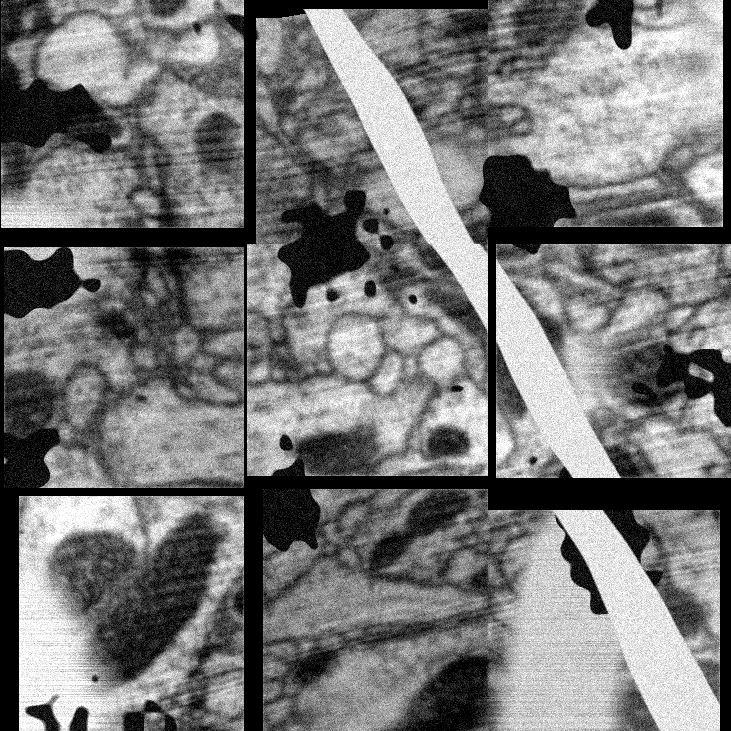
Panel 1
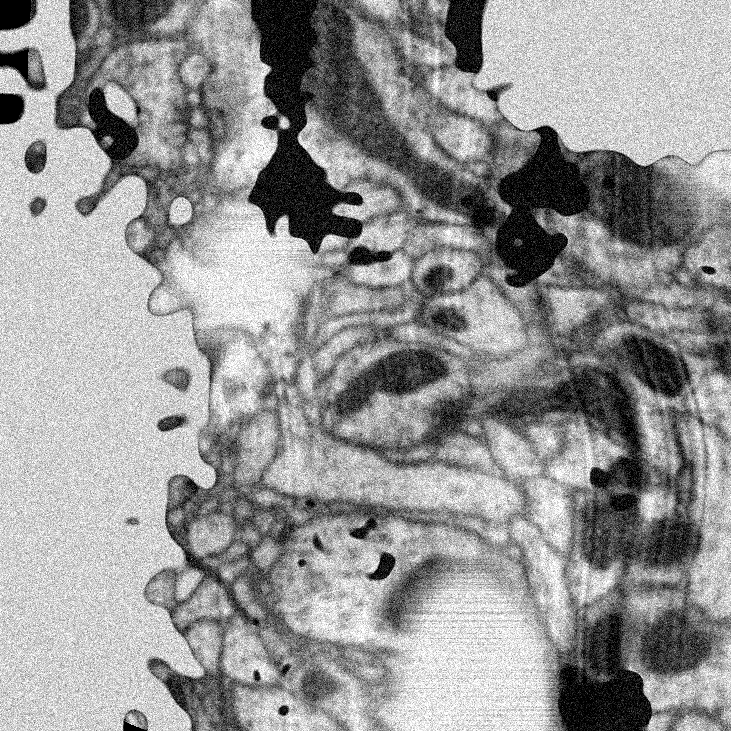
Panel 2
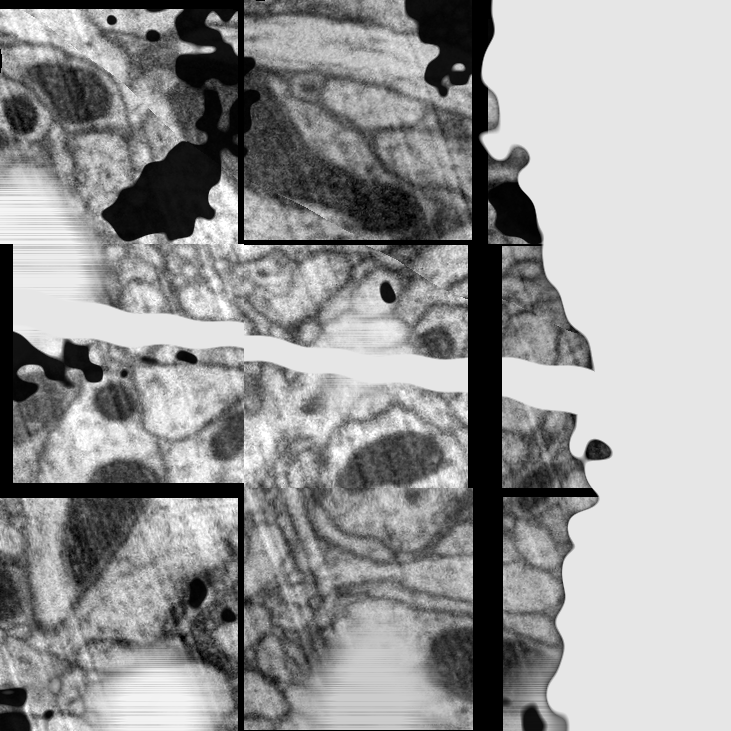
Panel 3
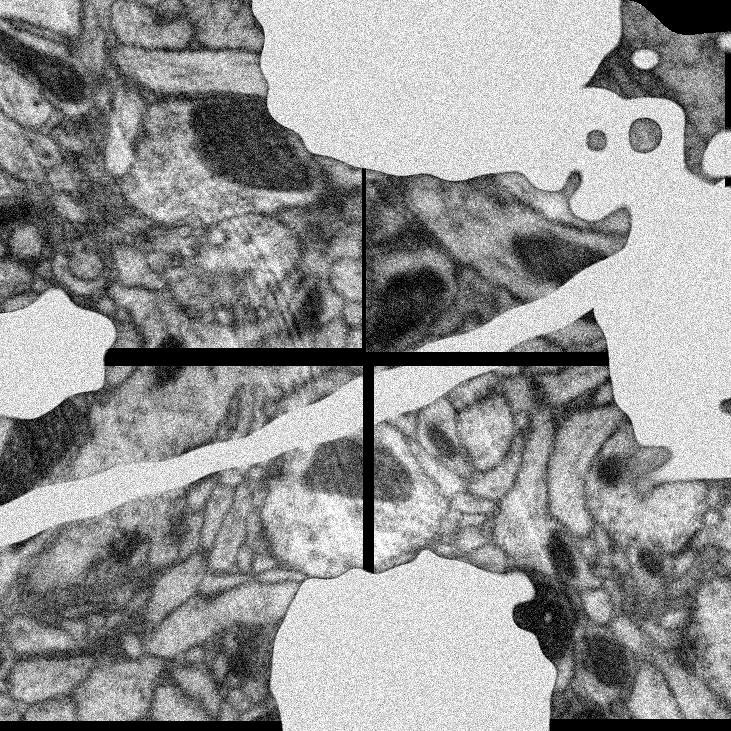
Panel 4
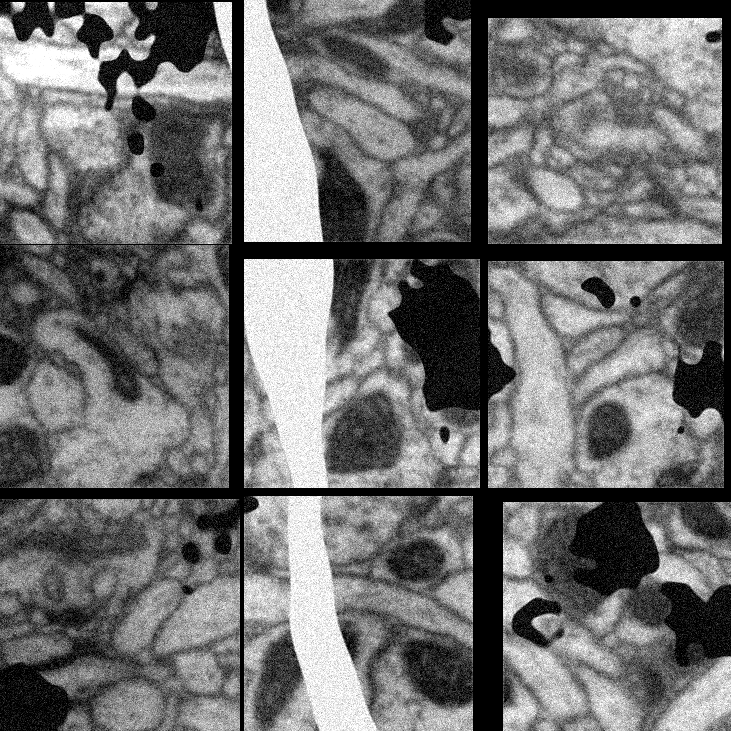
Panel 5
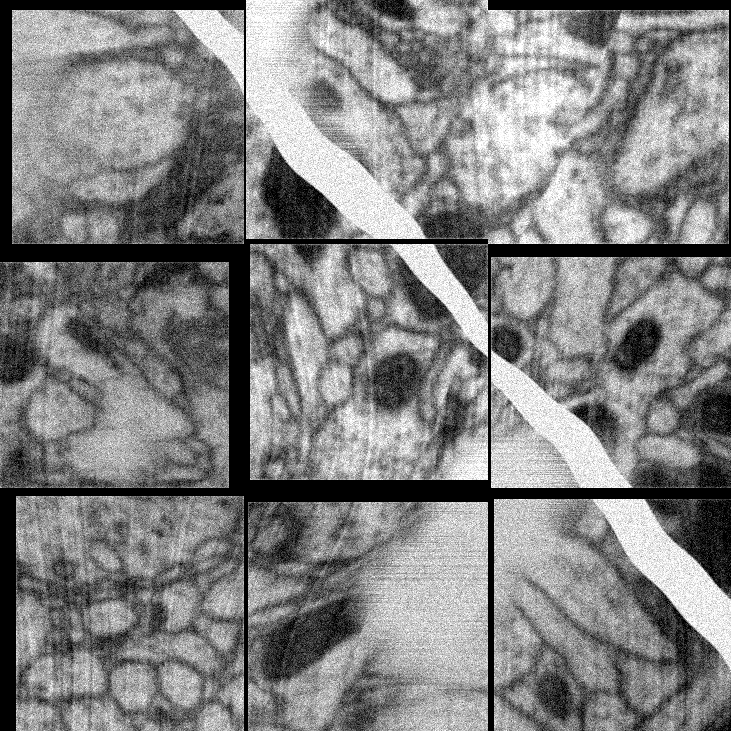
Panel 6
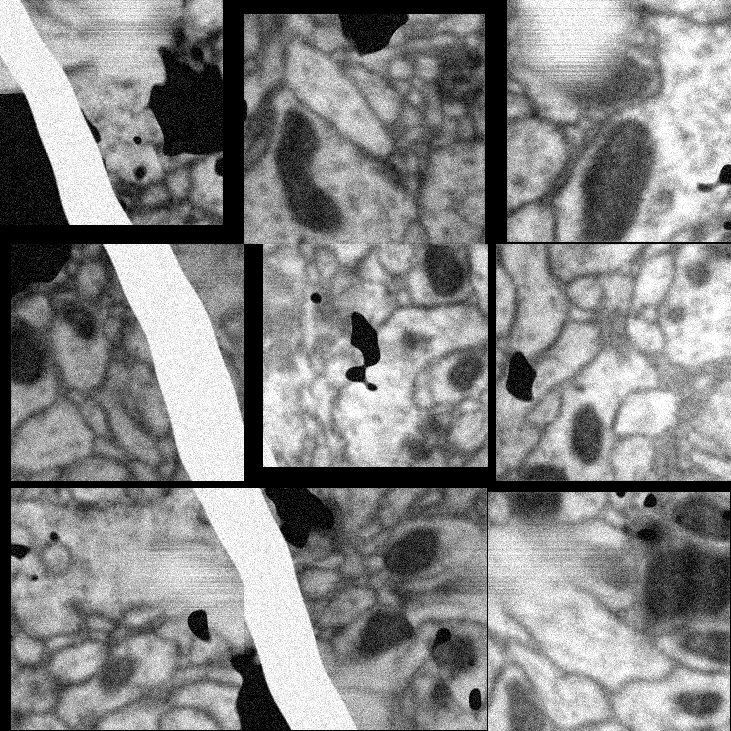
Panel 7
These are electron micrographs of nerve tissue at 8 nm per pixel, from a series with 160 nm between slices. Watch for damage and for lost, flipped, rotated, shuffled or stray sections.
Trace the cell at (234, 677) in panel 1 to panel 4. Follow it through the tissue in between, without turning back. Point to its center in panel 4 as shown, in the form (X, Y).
(196, 622)

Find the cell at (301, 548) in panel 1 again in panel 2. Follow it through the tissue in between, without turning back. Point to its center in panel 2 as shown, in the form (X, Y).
(258, 443)

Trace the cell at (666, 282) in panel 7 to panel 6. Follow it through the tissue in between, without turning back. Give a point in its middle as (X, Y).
(699, 230)

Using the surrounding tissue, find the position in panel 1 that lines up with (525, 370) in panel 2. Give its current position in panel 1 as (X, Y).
(525, 466)

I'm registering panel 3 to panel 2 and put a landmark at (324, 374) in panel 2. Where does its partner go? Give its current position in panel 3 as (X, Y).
(325, 462)

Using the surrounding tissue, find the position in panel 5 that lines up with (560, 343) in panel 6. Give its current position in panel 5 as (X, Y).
(524, 424)

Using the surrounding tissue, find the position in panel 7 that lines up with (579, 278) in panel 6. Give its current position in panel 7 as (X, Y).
(532, 319)

